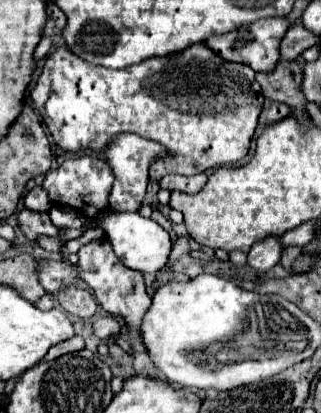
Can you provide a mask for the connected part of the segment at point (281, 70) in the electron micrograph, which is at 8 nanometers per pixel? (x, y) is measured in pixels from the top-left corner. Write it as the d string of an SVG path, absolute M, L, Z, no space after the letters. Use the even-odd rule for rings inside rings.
M279 59L277 67L271 73L255 73L257 83L261 85L261 93L273 101L287 103L293 115L303 115L305 97L301 93L303 73L295 61Z

